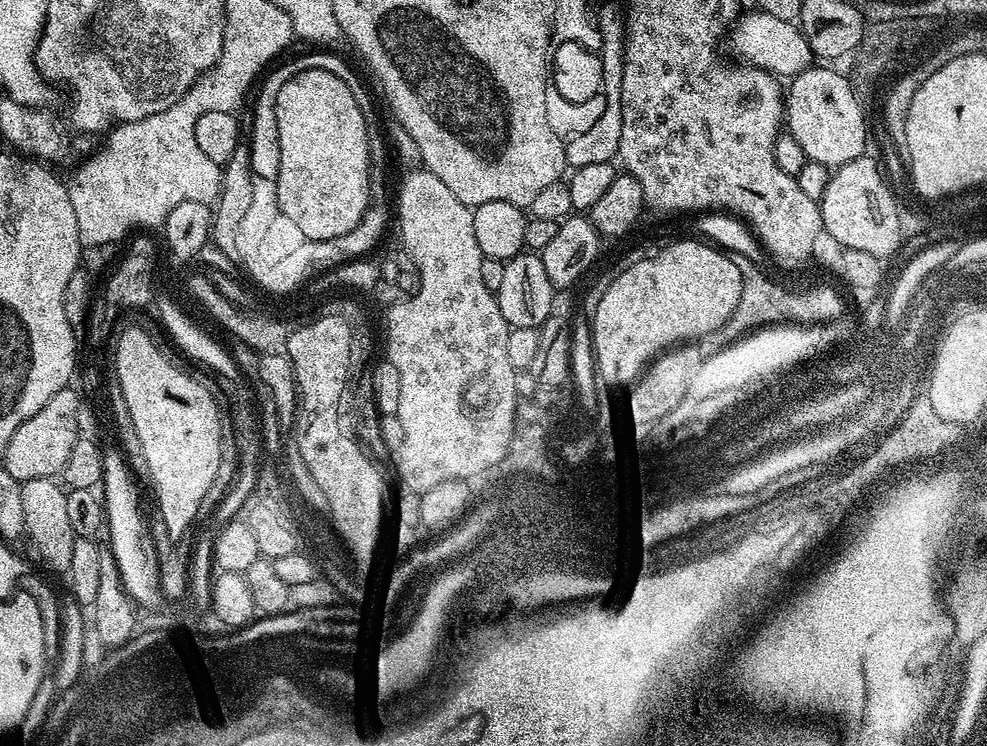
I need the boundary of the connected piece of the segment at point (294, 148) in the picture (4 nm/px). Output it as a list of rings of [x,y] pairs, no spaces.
[[[322,69],[295,74],[278,93],[276,117],[278,146],[282,146],[282,162],[278,165],[275,178],[280,216],[287,223],[298,226],[306,239],[317,242],[327,242],[330,238],[338,238],[354,230],[354,226],[362,222],[362,214],[366,214],[370,203],[371,188],[368,180],[371,162],[366,122],[363,121],[362,111],[349,87],[334,74]]]

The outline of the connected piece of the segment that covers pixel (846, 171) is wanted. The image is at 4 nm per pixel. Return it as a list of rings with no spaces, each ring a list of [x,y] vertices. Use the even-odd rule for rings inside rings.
[[[865,154],[841,164],[829,175],[826,190],[818,201],[824,232],[827,239],[829,236],[837,240],[841,249],[853,248],[881,258],[892,258],[902,242],[902,220],[889,181],[881,165],[870,156]]]

